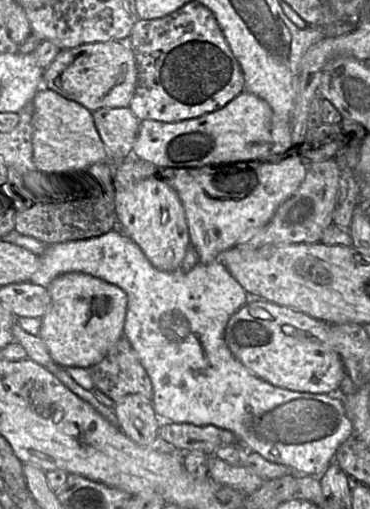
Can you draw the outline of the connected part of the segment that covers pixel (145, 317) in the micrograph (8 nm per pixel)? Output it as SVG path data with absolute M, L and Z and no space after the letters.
M119 229L110 230L108 233L95 238L46 245L46 249L40 256L39 260L39 268L29 280L29 282L35 285L46 288L61 274L80 272L113 284L126 293L128 302L125 323L123 326L123 335L130 342L141 365L151 380L153 407L156 415L162 420L162 422L190 423L198 426L214 425L222 429L230 430L236 436L238 444L240 444L246 452L257 452L270 462L289 467L296 475L307 476L322 475L330 463L335 460L340 445L354 435L353 424L347 416L339 396L334 394L297 392L274 386L251 372L232 354L225 342L225 327L230 317L238 309L247 304L248 295L239 281L219 261L216 260L209 264L201 264L200 262L197 262L195 267L190 268L187 271L182 269L176 271L161 271L155 268L148 261L140 248Z

